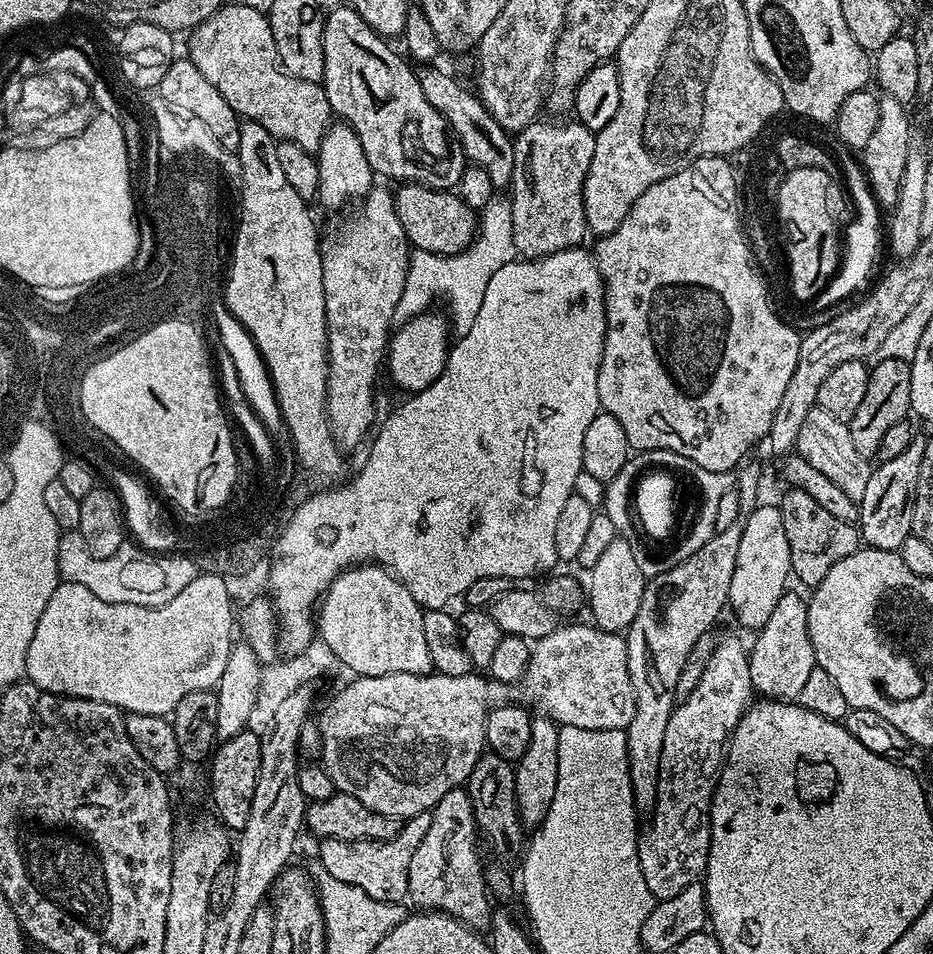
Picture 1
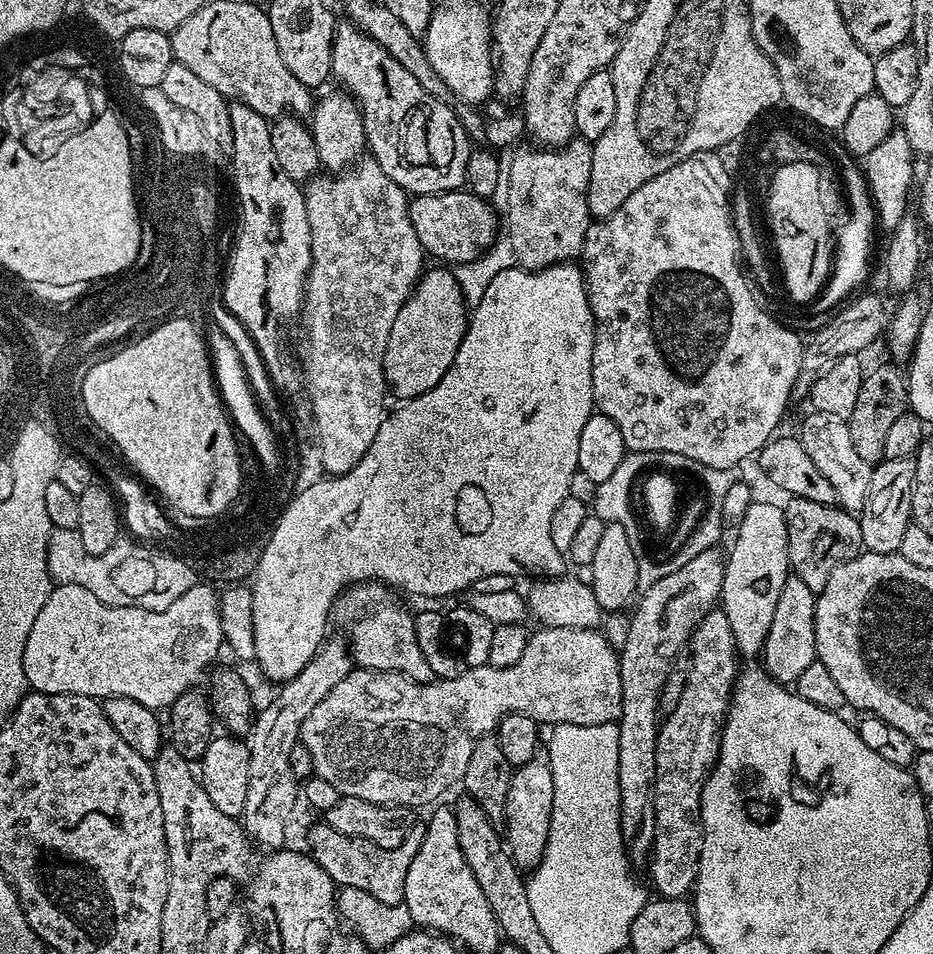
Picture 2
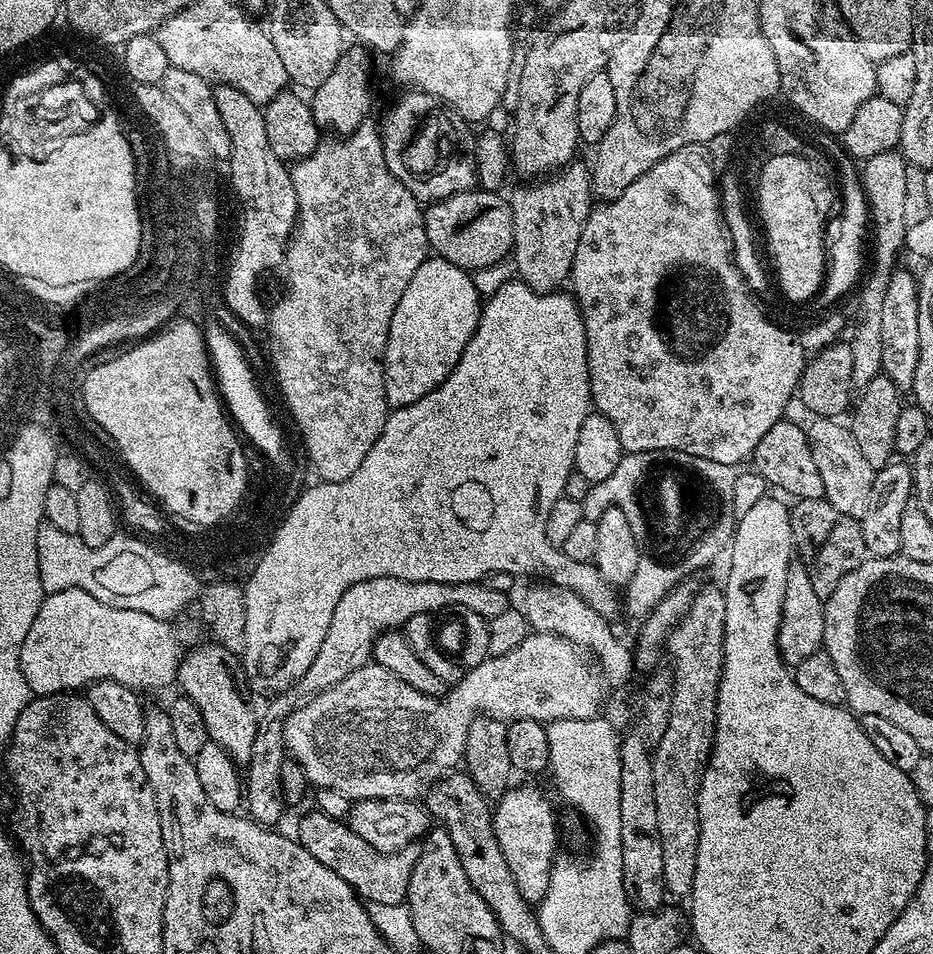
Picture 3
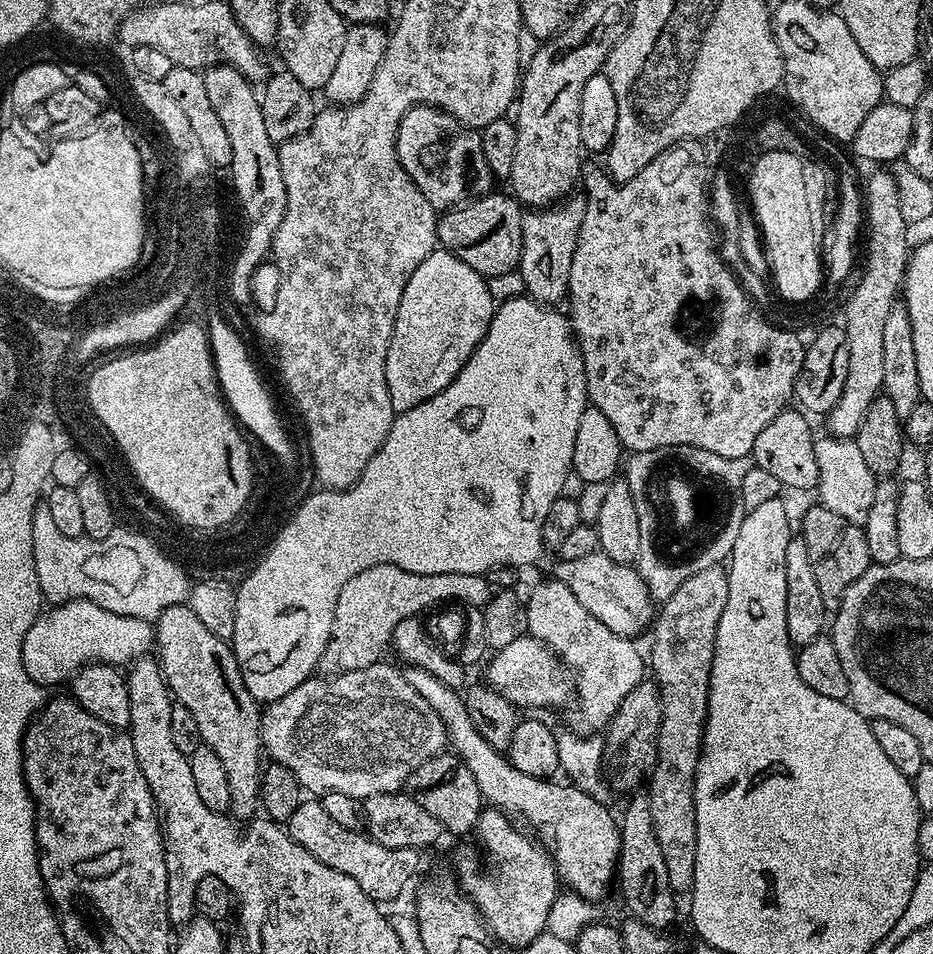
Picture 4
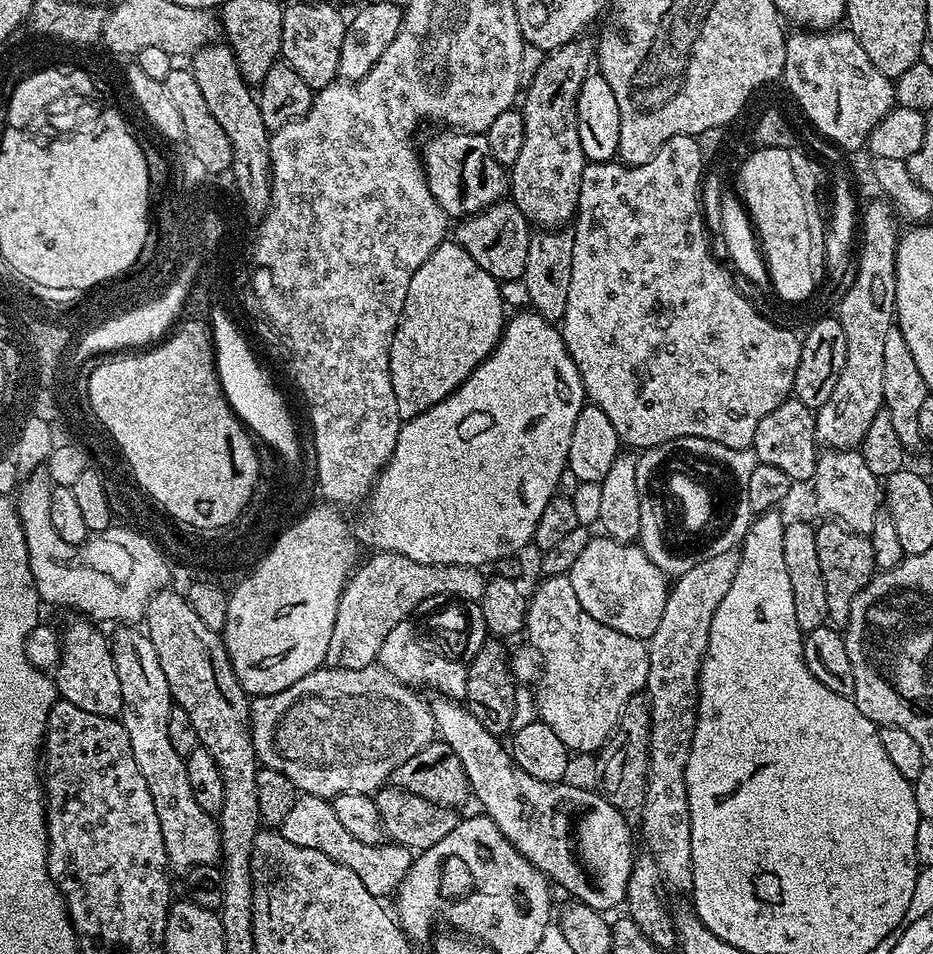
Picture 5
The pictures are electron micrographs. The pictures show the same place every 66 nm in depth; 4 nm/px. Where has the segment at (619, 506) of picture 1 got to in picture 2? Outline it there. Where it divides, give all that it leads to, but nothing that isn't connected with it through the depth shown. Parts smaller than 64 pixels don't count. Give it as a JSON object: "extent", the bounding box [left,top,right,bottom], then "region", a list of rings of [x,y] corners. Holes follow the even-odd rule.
{"extent":[590,451,742,589],"region":[[[640,451],[640,452],[628,452],[618,464],[618,467],[604,483],[596,485],[595,498],[592,499],[590,508],[592,514],[598,518],[602,518],[605,523],[618,524],[626,530],[626,535],[629,537],[630,547],[633,548],[634,558],[638,562],[638,584],[639,589],[649,588],[658,582],[660,578],[664,578],[668,574],[672,574],[675,570],[686,566],[686,563],[691,559],[698,557],[702,554],[703,550],[717,547],[721,542],[719,541],[722,532],[721,529],[725,527],[724,519],[722,518],[723,499],[726,498],[727,491],[734,486],[734,482],[741,479],[742,472],[739,467],[735,468],[720,468],[720,467],[708,467],[702,466],[700,462],[696,462],[696,469],[692,474],[701,482],[703,489],[705,490],[707,500],[709,504],[706,514],[699,522],[696,529],[693,530],[689,536],[686,545],[684,545],[670,562],[656,562],[646,554],[646,548],[644,546],[644,534],[640,528],[640,524],[632,510],[632,486],[639,476],[639,478],[650,469],[660,468],[664,463],[664,456],[672,456],[670,451]],[[708,472],[716,472],[716,476],[724,476],[724,480],[728,480],[728,484],[724,484],[724,492],[720,492],[720,496],[716,496],[716,492],[712,491],[712,484],[708,482]]]}

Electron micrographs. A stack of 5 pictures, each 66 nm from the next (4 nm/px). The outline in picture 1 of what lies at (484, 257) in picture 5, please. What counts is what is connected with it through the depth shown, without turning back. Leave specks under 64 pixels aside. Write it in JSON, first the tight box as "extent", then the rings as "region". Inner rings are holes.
{"extent":[395,182,478,256],"region":[[[407,182],[395,189],[398,222],[406,230],[409,245],[417,252],[429,252],[435,256],[453,256],[476,239],[478,216],[462,197],[452,190],[425,188],[423,184]]]}

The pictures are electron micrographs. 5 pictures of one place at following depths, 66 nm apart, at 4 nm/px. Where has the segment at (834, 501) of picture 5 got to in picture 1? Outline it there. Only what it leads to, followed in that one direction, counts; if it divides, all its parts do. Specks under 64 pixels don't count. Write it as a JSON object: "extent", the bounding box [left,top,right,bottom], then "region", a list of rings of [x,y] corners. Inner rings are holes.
{"extent":[795,406,873,502],"region":[[[819,406],[812,408],[802,421],[802,430],[798,430],[795,451],[802,458],[806,458],[810,466],[815,466],[821,474],[826,474],[826,478],[830,478],[830,482],[834,482],[838,490],[850,494],[852,500],[859,502],[862,494],[866,494],[866,485],[870,483],[873,465],[869,457],[858,454],[858,449],[850,438],[847,423],[834,418],[834,414],[826,414],[826,410]]]}

